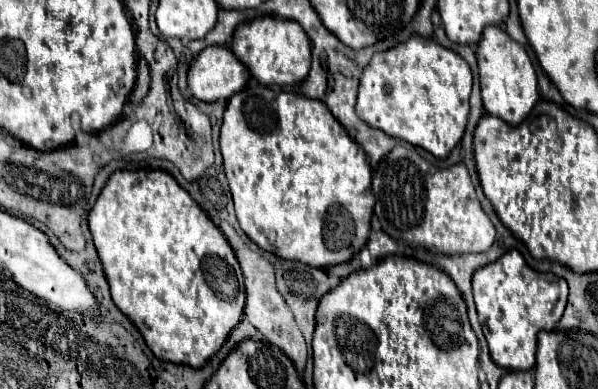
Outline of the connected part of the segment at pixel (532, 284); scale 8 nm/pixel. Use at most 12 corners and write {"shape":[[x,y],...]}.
{"shape":[[517,250],[473,274],[493,362],[535,366],[567,282]]}

